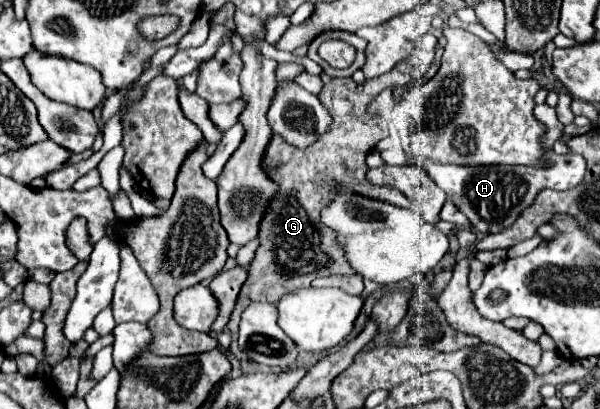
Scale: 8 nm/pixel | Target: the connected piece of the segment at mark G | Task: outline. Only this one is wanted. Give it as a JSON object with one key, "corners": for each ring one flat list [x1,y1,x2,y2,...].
{"corners":[[426,34,424,38,420,38,412,56,398,64,398,68,406,68,406,74,394,68,374,80,366,80,364,84,358,84,352,78,332,78,328,74,322,74,324,88,318,98,330,112,332,124,312,146,296,148,282,140,282,136,272,134,262,156,262,170,270,176,272,182,278,184,278,192,276,198,268,202,268,208,260,220,260,246,248,266,248,278,240,290,238,302,226,326,232,334,238,332,240,314,246,304,254,300,276,304,286,292,294,288,308,288,314,278,330,274,352,274,352,268,346,262,342,248,338,248,334,234,320,222,320,210,330,198,334,198,334,192,338,192,338,188,350,188,352,192,362,192,362,196,386,200,402,208,412,206,410,200,396,188,374,186,366,176,370,170,366,164,366,154,382,138,388,136,386,122,382,118,370,116,368,106,384,88,392,84,408,84,422,78,434,60,434,46,434,34]]}

